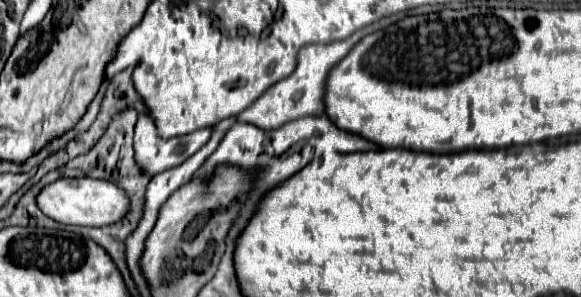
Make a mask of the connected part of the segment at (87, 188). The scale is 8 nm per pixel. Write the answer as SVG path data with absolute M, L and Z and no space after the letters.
M59 178L53 184L45 186L37 196L37 204L43 214L61 222L61 224L77 224L77 226L109 226L119 222L129 212L129 198L125 190L121 190L113 182L95 180L95 178Z

